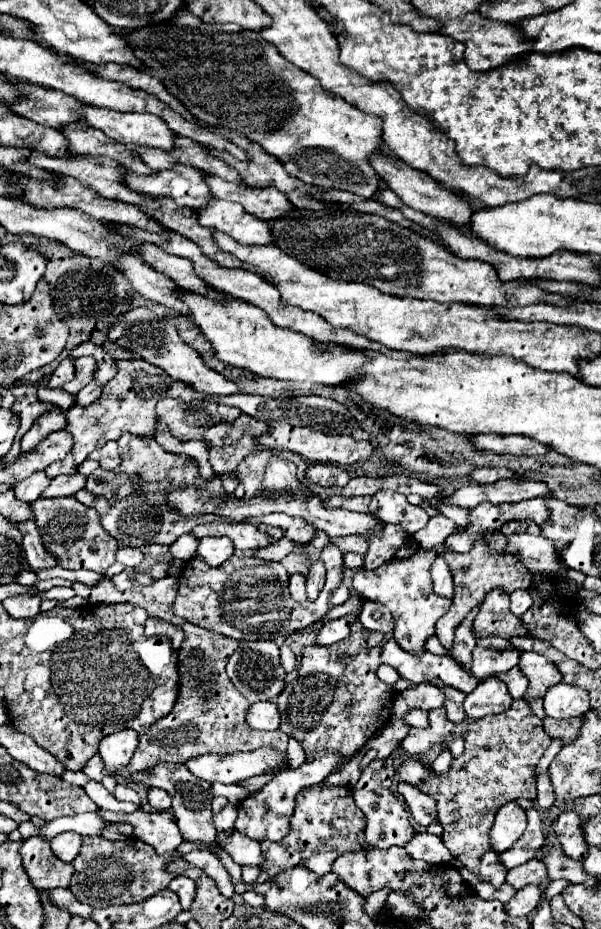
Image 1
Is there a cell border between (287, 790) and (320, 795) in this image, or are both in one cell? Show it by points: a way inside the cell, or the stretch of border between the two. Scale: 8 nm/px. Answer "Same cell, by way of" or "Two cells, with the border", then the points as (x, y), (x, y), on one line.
Two cells, with the border (272, 843), (282, 842), (291, 831), (291, 818), (293, 817), (296, 797), (299, 795), (299, 792), (302, 792), (305, 788), (320, 785)

